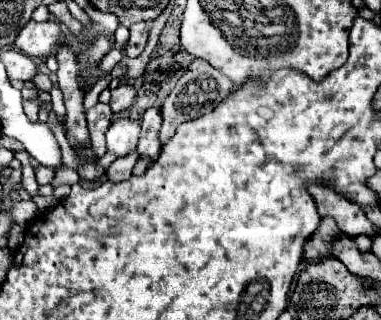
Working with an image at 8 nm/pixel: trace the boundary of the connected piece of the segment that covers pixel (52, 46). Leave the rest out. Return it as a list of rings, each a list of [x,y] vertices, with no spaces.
[[[28,22],[16,36],[16,48],[30,58],[46,58],[58,50],[64,32],[58,22]]]

